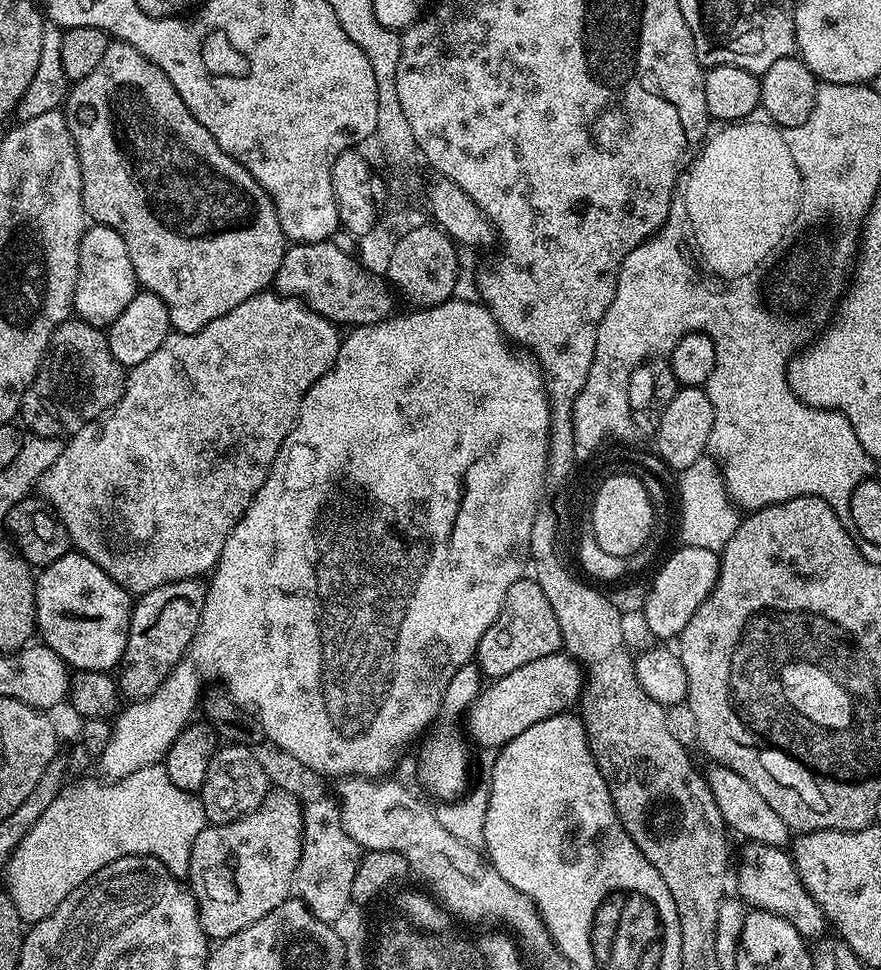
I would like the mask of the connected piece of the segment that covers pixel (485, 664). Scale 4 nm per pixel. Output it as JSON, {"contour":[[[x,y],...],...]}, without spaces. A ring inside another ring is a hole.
{"contour":[[[525,578],[510,586],[506,602],[502,602],[502,610],[498,618],[494,618],[494,626],[490,626],[490,630],[482,634],[482,642],[478,642],[474,660],[485,677],[495,678],[518,670],[518,666],[526,666],[526,662],[534,662],[534,658],[560,652],[561,648],[562,630],[558,630],[558,618],[554,618],[550,601],[535,579]]]}

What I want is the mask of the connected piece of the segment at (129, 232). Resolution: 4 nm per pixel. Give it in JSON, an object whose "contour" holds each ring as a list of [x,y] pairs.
{"contour":[[[119,42],[109,43],[106,54],[102,54],[102,62],[98,62],[98,66],[94,66],[94,70],[86,74],[86,78],[75,81],[69,87],[62,111],[82,170],[82,202],[87,219],[110,226],[118,230],[118,234],[122,234],[122,242],[126,242],[126,250],[130,250],[130,262],[134,266],[137,285],[143,291],[153,292],[158,294],[158,298],[162,298],[170,314],[172,331],[194,334],[214,322],[214,318],[230,314],[234,306],[239,306],[241,302],[246,302],[246,298],[265,291],[275,281],[278,266],[282,266],[286,251],[286,237],[270,194],[266,194],[266,190],[252,177],[250,170],[246,170],[246,166],[230,158],[230,154],[226,154],[226,150],[222,150],[222,146],[214,142],[210,130],[206,130],[206,126],[202,126],[198,118],[190,114],[190,106],[182,102],[182,94],[174,90],[174,82],[170,82],[170,78],[166,78],[166,74],[162,74],[162,70],[158,70],[158,66],[150,63],[142,53],[134,50],[134,46]]]}

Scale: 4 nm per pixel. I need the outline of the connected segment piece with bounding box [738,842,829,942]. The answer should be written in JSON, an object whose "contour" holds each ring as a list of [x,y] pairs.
{"contour":[[[748,842],[743,846],[744,853],[740,856],[739,899],[753,909],[772,912],[775,916],[786,918],[786,922],[790,922],[805,941],[813,942],[812,940],[816,939],[819,941],[825,935],[824,928],[827,929],[829,923],[818,902],[814,902],[810,890],[806,890],[791,855],[784,848],[765,844]]]}

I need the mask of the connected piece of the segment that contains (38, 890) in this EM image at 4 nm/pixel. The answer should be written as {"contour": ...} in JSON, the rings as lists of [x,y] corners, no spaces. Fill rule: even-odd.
{"contour":[[[163,763],[142,766],[142,770],[134,770],[134,774],[121,780],[100,780],[76,780],[73,784],[72,781],[65,783],[58,798],[54,798],[54,802],[50,802],[50,806],[43,811],[38,822],[30,826],[26,838],[18,842],[18,846],[3,865],[3,887],[14,906],[18,906],[18,914],[23,918],[25,925],[34,925],[42,918],[54,914],[62,898],[78,890],[78,886],[82,886],[82,882],[98,874],[102,866],[110,866],[110,862],[118,858],[150,856],[165,864],[173,876],[187,877],[194,838],[198,838],[198,834],[202,834],[206,827],[204,807],[199,795],[178,790],[178,786],[170,782],[170,774],[166,774]]]}

